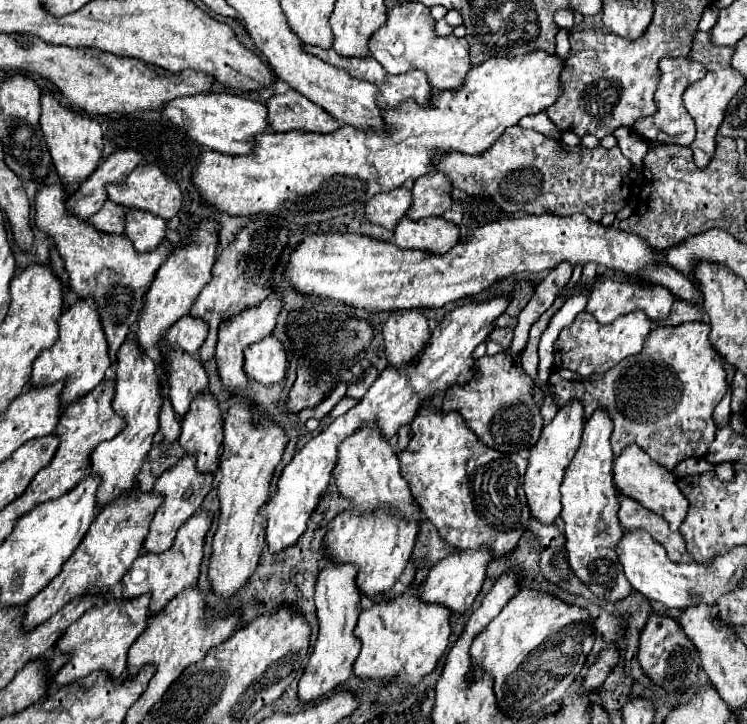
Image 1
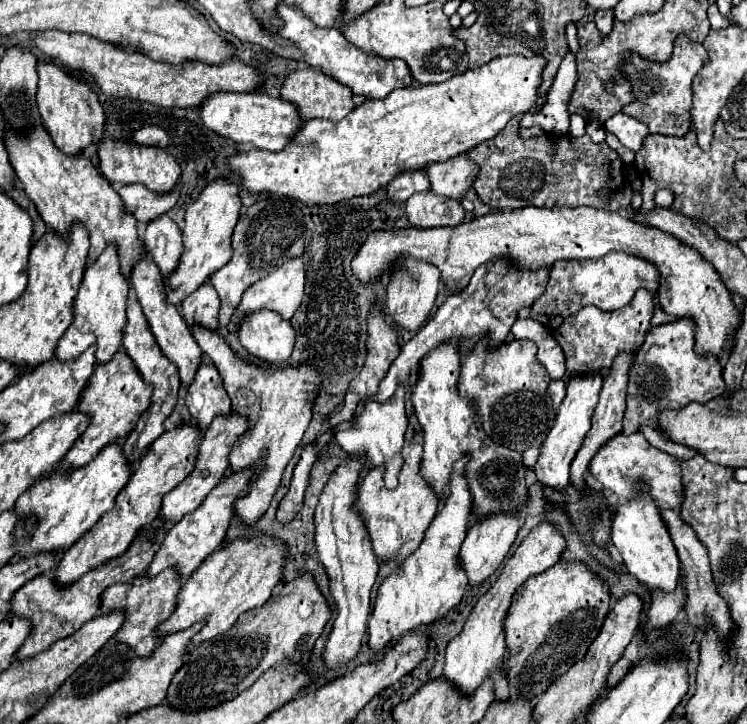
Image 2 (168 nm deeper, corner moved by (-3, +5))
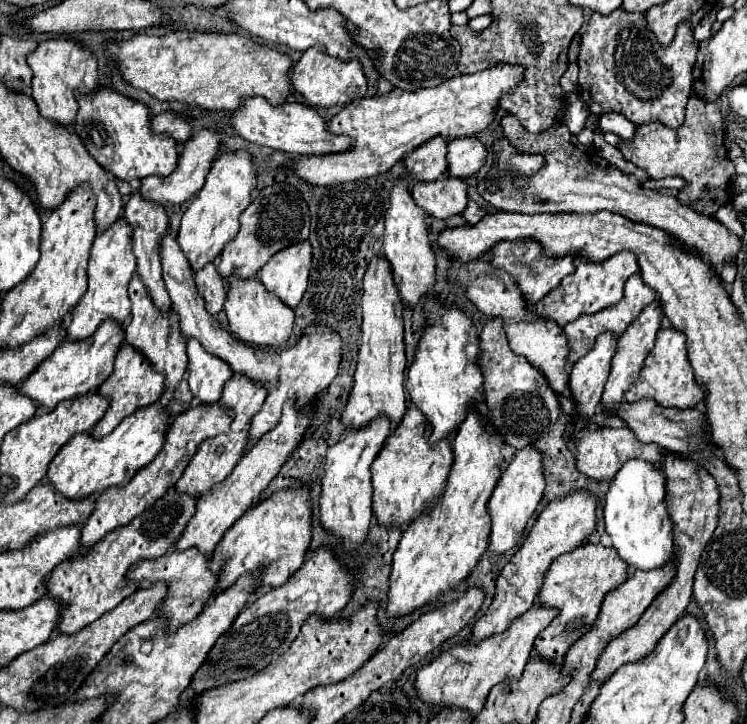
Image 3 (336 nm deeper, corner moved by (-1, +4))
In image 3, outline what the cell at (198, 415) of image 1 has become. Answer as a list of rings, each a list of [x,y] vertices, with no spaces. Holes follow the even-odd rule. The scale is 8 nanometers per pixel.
[[[188,340],[188,384],[200,404],[216,404],[226,380],[232,378],[232,370],[220,358],[208,354],[198,340]]]

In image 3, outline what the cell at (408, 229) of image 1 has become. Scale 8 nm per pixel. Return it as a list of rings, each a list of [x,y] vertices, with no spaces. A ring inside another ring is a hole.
[[[438,178],[436,182],[418,182],[412,188],[412,198],[418,208],[422,208],[428,216],[446,220],[464,212],[468,196],[466,182],[454,178]]]

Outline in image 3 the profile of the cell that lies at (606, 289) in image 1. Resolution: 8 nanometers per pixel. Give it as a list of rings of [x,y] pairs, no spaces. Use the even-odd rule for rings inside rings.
[[[618,252],[612,258],[604,260],[602,264],[592,264],[586,262],[586,258],[574,258],[574,274],[566,276],[558,288],[554,288],[534,310],[536,316],[540,318],[550,318],[558,322],[560,328],[564,328],[568,322],[576,320],[580,314],[594,314],[598,310],[604,310],[608,306],[614,306],[622,300],[624,296],[624,284],[632,274],[640,272],[638,258],[632,252]]]

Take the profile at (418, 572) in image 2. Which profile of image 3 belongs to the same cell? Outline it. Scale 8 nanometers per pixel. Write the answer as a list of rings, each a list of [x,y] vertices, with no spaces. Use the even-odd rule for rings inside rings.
[[[478,414],[466,416],[466,422],[458,428],[452,440],[452,452],[454,452],[454,464],[448,476],[448,486],[438,500],[438,504],[424,516],[420,516],[416,522],[412,522],[398,542],[398,548],[394,552],[394,564],[390,572],[390,588],[388,588],[388,604],[386,604],[386,616],[388,620],[410,616],[412,612],[420,610],[422,606],[430,602],[440,602],[442,596],[456,588],[460,582],[466,580],[466,576],[476,566],[478,558],[486,552],[486,502],[496,486],[496,480],[500,478],[500,462],[504,456],[500,454],[502,440],[494,436],[490,430],[486,430],[478,422]]]

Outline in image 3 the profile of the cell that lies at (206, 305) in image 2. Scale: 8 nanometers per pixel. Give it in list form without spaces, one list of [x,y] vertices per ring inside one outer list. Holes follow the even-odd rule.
[[[214,264],[204,266],[204,270],[194,274],[194,282],[196,282],[198,294],[206,302],[206,310],[212,316],[216,316],[222,310],[224,302],[226,302],[226,286],[224,286],[222,278],[218,278],[216,266]]]

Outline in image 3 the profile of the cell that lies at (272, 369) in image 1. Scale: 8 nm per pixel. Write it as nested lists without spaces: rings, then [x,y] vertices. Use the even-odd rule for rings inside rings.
[[[234,278],[234,282],[230,282],[224,310],[226,310],[228,322],[230,322],[232,334],[246,344],[280,348],[280,346],[286,346],[286,342],[292,336],[294,310],[290,310],[286,304],[278,302],[278,298],[274,298],[274,294],[266,294],[262,282],[258,282],[256,278],[250,278],[250,280]]]

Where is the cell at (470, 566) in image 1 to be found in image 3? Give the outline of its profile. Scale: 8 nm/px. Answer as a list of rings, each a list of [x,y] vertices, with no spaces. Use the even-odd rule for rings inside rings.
[[[526,446],[526,450],[516,452],[516,458],[500,476],[500,480],[492,492],[492,498],[486,506],[488,516],[490,516],[490,538],[488,538],[490,556],[500,556],[500,554],[506,554],[508,550],[512,550],[520,542],[530,516],[536,512],[536,506],[538,506],[538,502],[542,498],[542,490],[544,490],[544,476],[540,470],[542,468],[540,460],[542,460],[540,452],[532,446]]]

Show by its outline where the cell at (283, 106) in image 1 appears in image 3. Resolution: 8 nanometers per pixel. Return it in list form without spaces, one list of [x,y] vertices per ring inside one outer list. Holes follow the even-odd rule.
[[[312,46],[302,54],[302,58],[292,66],[292,88],[300,94],[310,106],[316,108],[332,108],[332,106],[348,106],[350,102],[358,102],[366,96],[368,80],[362,74],[360,62],[344,62],[332,58],[322,50],[322,46]]]

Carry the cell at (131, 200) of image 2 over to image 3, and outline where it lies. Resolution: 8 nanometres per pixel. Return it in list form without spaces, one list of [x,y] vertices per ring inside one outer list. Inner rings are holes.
[[[200,130],[194,140],[188,140],[184,142],[184,150],[180,154],[180,162],[176,166],[176,170],[168,176],[168,178],[142,178],[140,180],[140,196],[150,200],[150,202],[156,202],[164,208],[172,206],[172,204],[182,204],[186,200],[190,200],[202,186],[204,186],[204,178],[214,162],[214,156],[218,152],[218,144],[220,144],[220,136],[216,132],[210,132],[210,130]]]

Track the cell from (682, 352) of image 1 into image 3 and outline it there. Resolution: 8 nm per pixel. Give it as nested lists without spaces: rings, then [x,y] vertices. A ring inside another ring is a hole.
[[[660,328],[656,334],[656,346],[644,360],[638,380],[626,392],[626,402],[636,402],[642,398],[652,398],[662,406],[676,406],[676,408],[694,408],[706,398],[706,390],[696,382],[694,370],[688,362],[686,352],[686,336],[680,334],[676,328]]]

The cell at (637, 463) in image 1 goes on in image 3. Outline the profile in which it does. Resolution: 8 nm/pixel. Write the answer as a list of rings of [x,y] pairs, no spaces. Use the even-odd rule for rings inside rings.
[[[598,428],[594,432],[590,430],[580,430],[574,438],[574,444],[578,448],[578,470],[596,480],[596,482],[612,482],[616,472],[622,468],[624,462],[628,462],[630,458],[642,458],[646,462],[650,462],[652,466],[660,468],[662,466],[662,458],[666,454],[664,448],[660,448],[658,444],[642,444],[636,434],[630,428]]]

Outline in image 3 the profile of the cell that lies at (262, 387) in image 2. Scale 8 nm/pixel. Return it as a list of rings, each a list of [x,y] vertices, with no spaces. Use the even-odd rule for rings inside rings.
[[[166,234],[160,240],[160,258],[162,258],[164,284],[166,284],[166,290],[168,290],[170,300],[172,300],[172,310],[180,318],[180,330],[182,330],[184,338],[196,338],[204,346],[206,352],[224,360],[232,368],[234,374],[242,374],[242,376],[254,380],[256,384],[260,382],[270,392],[266,396],[260,412],[252,418],[248,442],[256,442],[258,438],[262,438],[266,432],[270,432],[278,424],[278,418],[282,414],[282,406],[290,396],[298,398],[300,404],[308,404],[322,390],[326,390],[330,386],[330,382],[334,380],[334,376],[338,372],[338,350],[342,346],[338,342],[338,336],[332,334],[332,330],[326,330],[324,326],[312,326],[296,342],[296,346],[284,348],[278,352],[276,350],[266,352],[262,348],[248,346],[248,344],[236,340],[234,336],[230,336],[228,332],[224,332],[218,324],[216,316],[210,316],[206,312],[204,302],[198,296],[194,280],[192,280],[192,268],[190,268],[186,256],[182,254],[174,236]]]

